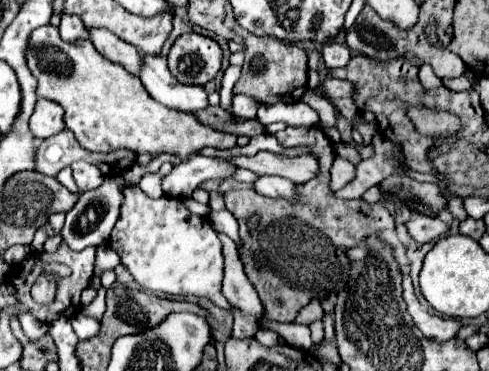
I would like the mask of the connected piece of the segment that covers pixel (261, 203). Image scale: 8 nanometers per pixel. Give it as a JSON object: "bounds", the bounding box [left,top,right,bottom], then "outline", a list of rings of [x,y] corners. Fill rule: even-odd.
{"bounds":[224,127,396,323],"outline":[[[286,127],[284,131],[276,133],[276,139],[284,145],[284,147],[294,147],[294,145],[310,145],[312,147],[312,155],[318,157],[320,161],[320,175],[310,179],[304,185],[298,185],[298,197],[296,199],[268,199],[258,195],[252,189],[234,189],[224,193],[224,201],[226,201],[226,209],[236,217],[240,223],[240,239],[242,245],[238,247],[238,254],[242,263],[244,263],[244,271],[248,275],[248,279],[254,283],[258,295],[262,295],[262,303],[264,303],[264,315],[268,319],[274,319],[278,323],[290,323],[294,321],[296,313],[308,305],[312,299],[324,301],[328,297],[328,293],[340,293],[348,279],[350,279],[350,267],[352,261],[348,259],[348,253],[352,247],[358,247],[364,243],[364,239],[368,239],[368,235],[378,235],[384,229],[396,229],[394,225],[394,217],[388,213],[386,207],[382,207],[380,203],[364,203],[360,199],[354,201],[342,201],[342,199],[334,199],[330,195],[328,189],[328,181],[330,181],[330,165],[334,161],[334,151],[332,151],[332,141],[324,135],[322,129],[316,127]],[[248,215],[260,215],[260,227],[256,229],[254,235],[248,235]]]}

